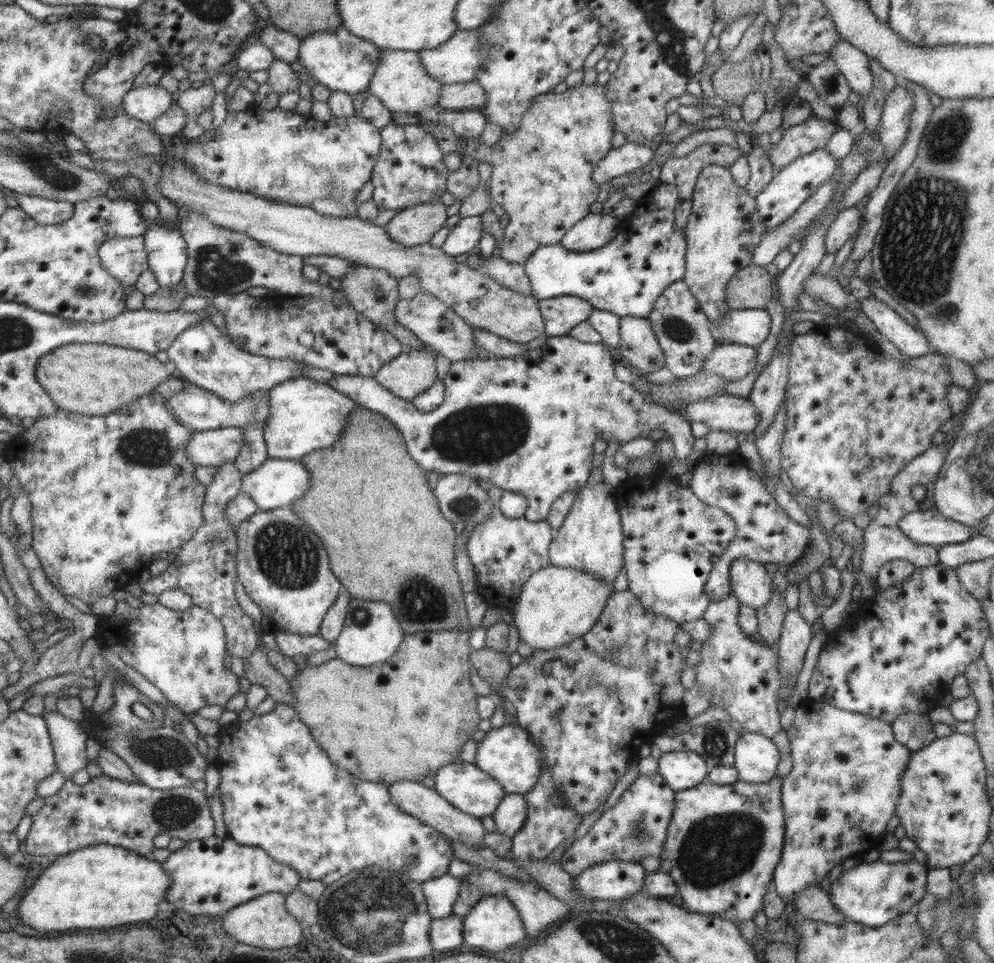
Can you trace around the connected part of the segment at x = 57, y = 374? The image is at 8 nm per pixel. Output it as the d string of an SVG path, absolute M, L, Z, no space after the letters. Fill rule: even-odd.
M72 342L69 344L64 344L57 346L57 348L52 348L49 352L42 354L36 362L34 377L35 380L41 385L41 388L47 393L47 396L55 403L58 409L66 410L67 412L77 411L79 414L88 415L104 415L113 412L114 410L121 409L123 405L131 402L134 398L143 396L144 394L149 394L152 392L153 388L157 386L162 380L168 379L169 372L165 369L164 363L160 363L154 355L141 352L140 350L126 349L125 347L108 345L100 342Z

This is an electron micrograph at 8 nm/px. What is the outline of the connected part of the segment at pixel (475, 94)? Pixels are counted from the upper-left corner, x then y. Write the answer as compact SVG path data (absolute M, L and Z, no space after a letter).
M476 81L443 85L439 88L436 105L455 111L477 110L485 104L486 96Z

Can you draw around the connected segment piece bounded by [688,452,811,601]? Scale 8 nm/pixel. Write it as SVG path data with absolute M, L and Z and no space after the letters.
M705 452L692 467L691 474L688 488L692 494L706 506L723 510L735 523L735 538L729 541L728 548L723 550L705 581L703 591L709 600L718 601L731 594L728 575L731 562L741 558L763 566L773 564L789 568L810 548L808 528L787 517L767 489L763 488L760 477L749 467L733 464L722 455Z

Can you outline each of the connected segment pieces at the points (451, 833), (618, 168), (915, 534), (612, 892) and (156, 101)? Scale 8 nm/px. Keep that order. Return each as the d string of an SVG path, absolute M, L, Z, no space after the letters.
M398 780L397 782L389 783L387 790L391 797L391 802L393 802L401 812L409 814L409 816L432 826L437 832L443 834L445 837L451 838L453 841L459 840L479 850L478 843L481 842L483 833L485 833L481 826L480 819L457 810L444 798L441 798L441 796L435 792L434 787L427 788L423 786L421 782Z
M625 142L618 148L613 148L601 158L590 172L591 180L600 186L613 177L627 174L635 168L647 169L654 157L654 151L649 146Z
M935 508L903 514L897 522L897 529L911 542L935 547L965 542L975 535L971 527L948 520L937 513Z
M610 860L582 870L579 875L572 877L572 886L588 900L616 901L636 892L646 893L642 881L646 873L639 862Z
M143 84L137 88L131 88L123 96L120 102L120 108L124 110L131 118L143 122L152 122L158 117L173 101L171 93L153 84Z

